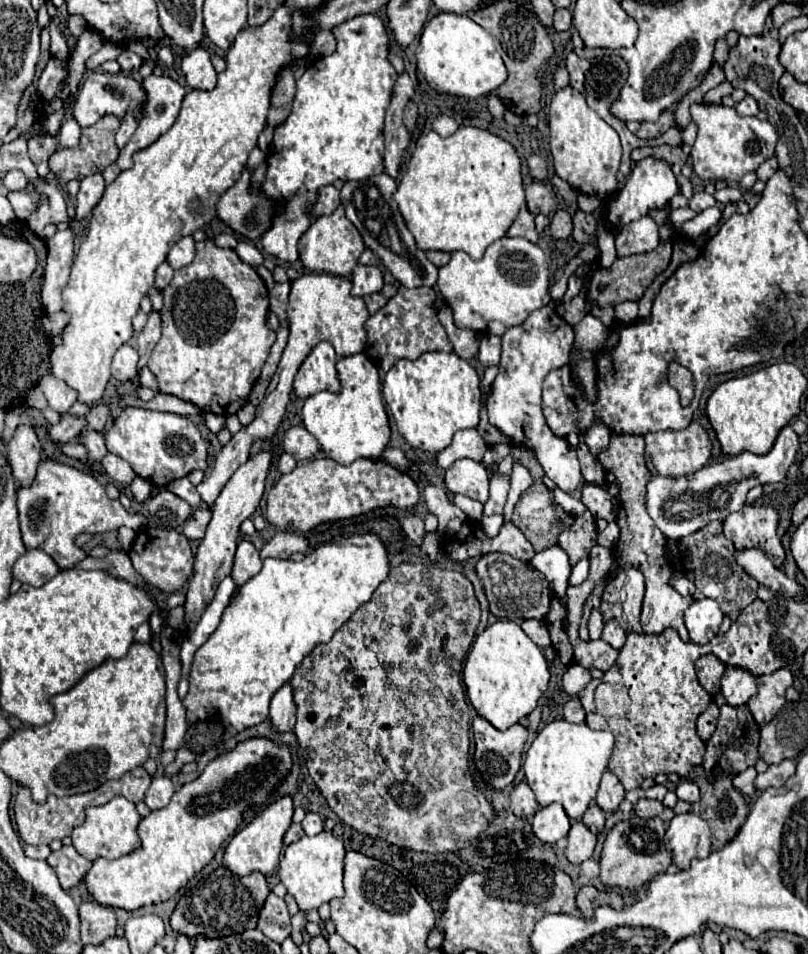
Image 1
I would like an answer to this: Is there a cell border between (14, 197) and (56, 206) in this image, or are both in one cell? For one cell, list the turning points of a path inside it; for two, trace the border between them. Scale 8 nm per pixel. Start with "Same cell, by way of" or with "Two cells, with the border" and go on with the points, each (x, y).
Two cells, with the border (24, 223), (31, 215), (33, 215), (34, 210), (37, 208), (37, 204)

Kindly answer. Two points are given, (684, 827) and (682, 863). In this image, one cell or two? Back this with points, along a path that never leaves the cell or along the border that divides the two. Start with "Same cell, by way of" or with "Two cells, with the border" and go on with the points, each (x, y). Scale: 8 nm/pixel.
Same cell, by way of (681, 862)

